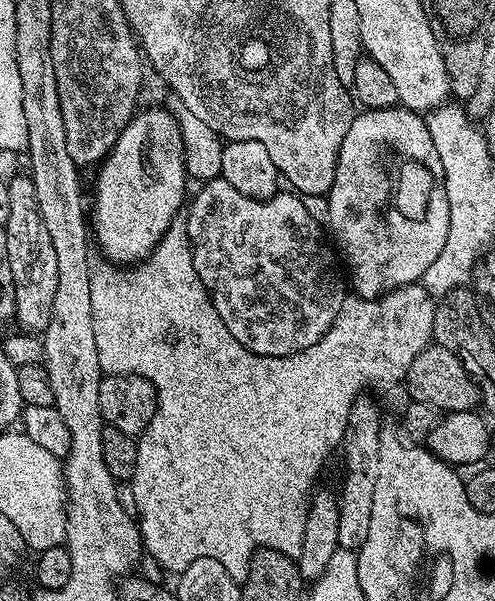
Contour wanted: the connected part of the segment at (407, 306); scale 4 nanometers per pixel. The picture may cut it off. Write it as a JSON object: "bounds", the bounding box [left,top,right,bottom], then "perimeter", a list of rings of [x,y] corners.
{"bounds":[90,223,437,582],"perimeter":[[[173,223],[172,226],[164,232],[162,239],[152,249],[152,253],[143,261],[139,262],[135,267],[117,267],[112,263],[103,263],[104,265],[95,266],[92,269],[92,278],[90,279],[90,311],[92,312],[92,326],[94,327],[94,343],[98,343],[98,363],[101,370],[105,374],[114,373],[133,373],[139,377],[145,377],[149,383],[156,389],[156,414],[150,419],[150,423],[144,428],[143,433],[139,434],[136,442],[136,450],[138,451],[138,459],[134,467],[134,475],[130,482],[132,488],[132,501],[136,504],[134,508],[135,516],[138,518],[140,526],[140,539],[143,548],[146,550],[153,562],[159,565],[161,570],[168,569],[173,575],[179,575],[186,571],[186,567],[190,567],[190,563],[194,563],[194,559],[218,559],[218,563],[222,563],[222,567],[226,567],[226,571],[235,581],[243,582],[248,575],[248,564],[252,562],[252,556],[256,554],[257,549],[276,549],[280,553],[285,553],[287,557],[299,559],[302,555],[302,535],[306,531],[306,515],[308,514],[308,503],[310,494],[313,492],[314,486],[317,484],[316,476],[320,473],[320,468],[324,465],[324,460],[331,455],[332,449],[339,450],[344,440],[344,432],[348,426],[348,416],[350,415],[350,407],[355,403],[356,398],[365,392],[364,389],[369,385],[370,388],[376,389],[379,385],[392,385],[395,381],[403,382],[405,380],[410,363],[414,363],[414,359],[422,352],[426,346],[433,344],[432,328],[434,327],[434,311],[437,302],[431,293],[424,290],[423,284],[404,285],[401,289],[395,289],[382,297],[376,297],[372,301],[367,301],[364,297],[355,295],[345,296],[344,302],[340,305],[338,315],[334,319],[334,323],[326,331],[326,335],[322,335],[322,339],[318,343],[314,343],[310,347],[306,347],[301,353],[291,353],[285,357],[267,357],[266,355],[258,355],[254,351],[250,351],[246,347],[242,347],[242,343],[238,343],[238,339],[234,339],[234,335],[230,335],[230,331],[226,331],[226,323],[222,323],[222,319],[218,315],[218,311],[212,302],[212,295],[206,291],[206,287],[202,283],[202,279],[198,279],[198,271],[194,271],[194,263],[192,262],[192,250],[188,247],[188,230],[183,224]]]}

